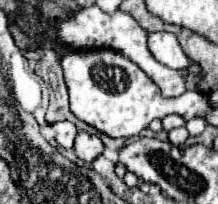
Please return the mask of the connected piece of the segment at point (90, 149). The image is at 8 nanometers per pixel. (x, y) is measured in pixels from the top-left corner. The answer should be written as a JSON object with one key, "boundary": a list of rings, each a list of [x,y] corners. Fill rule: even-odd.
{"boundary":[[[79,131],[75,137],[75,153],[83,161],[93,161],[103,153],[103,143],[97,135],[91,135],[87,131]]]}

